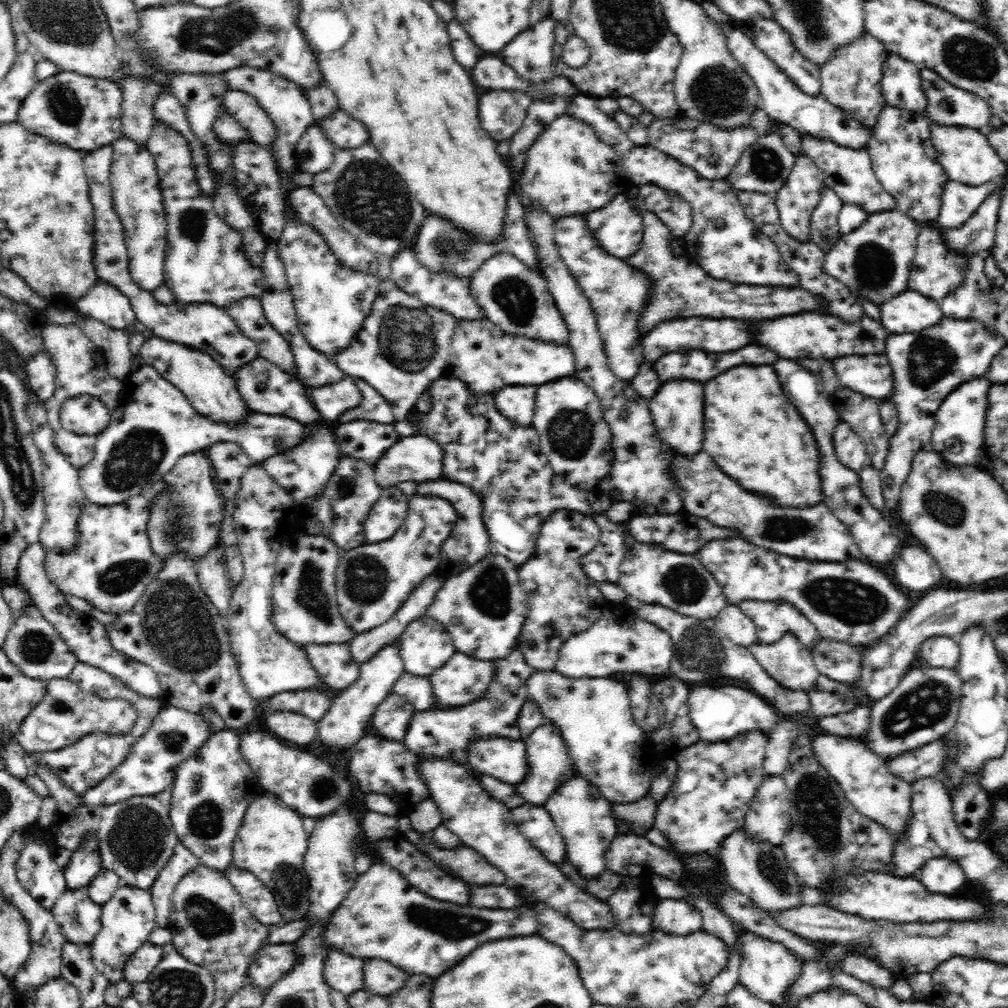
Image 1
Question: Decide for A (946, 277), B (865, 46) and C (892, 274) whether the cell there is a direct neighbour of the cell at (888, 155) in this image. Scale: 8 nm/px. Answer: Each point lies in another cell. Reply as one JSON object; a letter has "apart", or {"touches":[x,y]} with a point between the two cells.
{"A":{"touches":[926,222]},"B":{"touches":[878,113]},"C":{"touches":[908,216]}}

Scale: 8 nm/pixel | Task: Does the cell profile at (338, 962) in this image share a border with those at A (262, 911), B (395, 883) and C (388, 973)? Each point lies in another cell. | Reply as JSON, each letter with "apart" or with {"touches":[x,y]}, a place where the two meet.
{"A":"apart","B":{"touches":[345,953]},"C":{"touches":[363,973]}}

